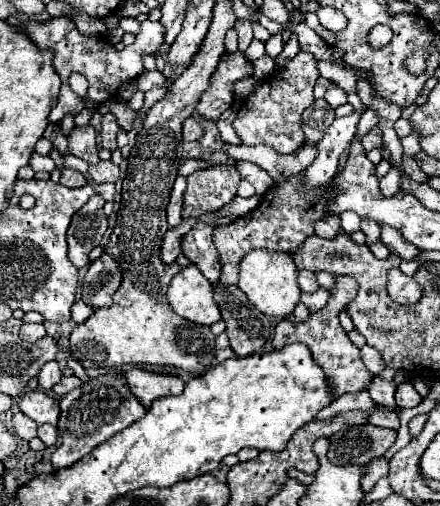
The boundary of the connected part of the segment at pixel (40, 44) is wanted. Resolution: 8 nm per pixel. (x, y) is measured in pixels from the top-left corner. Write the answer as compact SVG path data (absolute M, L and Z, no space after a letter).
M51 18L47 22L25 22L25 24L17 24L21 28L21 32L39 48L39 50L53 50L53 66L57 70L57 74L61 76L61 92L59 92L59 102L57 106L51 110L49 114L49 122L51 124L59 124L67 114L77 116L83 108L85 108L85 98L77 96L69 84L67 78L71 72L79 72L87 78L89 82L89 100L99 106L103 102L109 102L109 98L117 96L117 90L121 84L135 80L145 68L141 62L141 54L153 54L157 50L157 46L163 42L163 28L159 22L141 22L141 28L135 36L135 42L131 46L125 46L125 50L115 50L115 46L107 40L107 38L99 38L99 36L85 36L77 30L77 26L67 20L67 18Z

